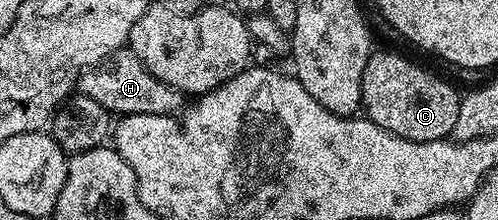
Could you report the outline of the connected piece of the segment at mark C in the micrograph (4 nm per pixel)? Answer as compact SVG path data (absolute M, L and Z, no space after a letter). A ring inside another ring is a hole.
M397 53L369 54L361 76L361 103L368 120L408 141L443 141L459 119L461 97L441 77Z

